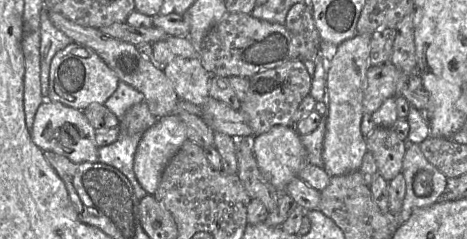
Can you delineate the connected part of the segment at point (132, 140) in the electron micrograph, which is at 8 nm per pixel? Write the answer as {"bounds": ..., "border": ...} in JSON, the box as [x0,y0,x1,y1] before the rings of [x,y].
{"bounds":[99,133,148,200],"border":[[[120,133],[118,139],[104,147],[99,147],[99,162],[114,166],[131,182],[137,198],[140,200],[148,193],[142,188],[134,172],[134,159],[138,144],[144,133],[127,135]]]}

